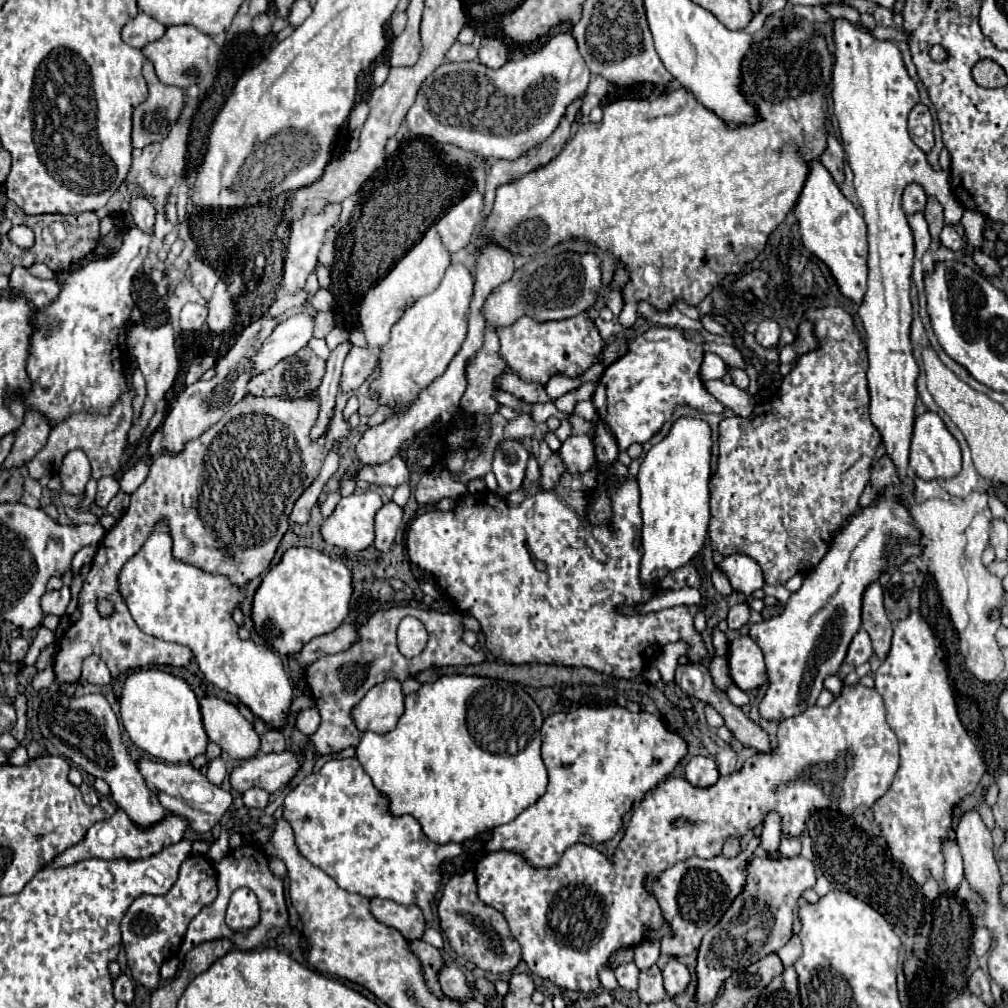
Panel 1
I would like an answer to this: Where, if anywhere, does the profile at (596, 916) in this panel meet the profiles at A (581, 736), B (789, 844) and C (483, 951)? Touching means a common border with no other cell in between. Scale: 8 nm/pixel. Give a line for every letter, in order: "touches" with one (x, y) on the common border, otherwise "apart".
A: touches (539, 866)
B: touches (790, 835)
C: touches (497, 911)

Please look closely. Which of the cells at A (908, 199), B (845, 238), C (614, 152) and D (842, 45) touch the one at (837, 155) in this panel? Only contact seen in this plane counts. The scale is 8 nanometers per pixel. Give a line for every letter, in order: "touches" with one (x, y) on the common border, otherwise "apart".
A: apart
B: touches (829, 173)
C: touches (826, 146)
D: touches (843, 150)

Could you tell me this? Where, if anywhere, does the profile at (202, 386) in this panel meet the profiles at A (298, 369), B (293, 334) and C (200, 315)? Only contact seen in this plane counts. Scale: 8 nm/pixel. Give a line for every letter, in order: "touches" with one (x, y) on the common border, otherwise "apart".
A: touches (247, 385)
B: touches (260, 348)
C: apart

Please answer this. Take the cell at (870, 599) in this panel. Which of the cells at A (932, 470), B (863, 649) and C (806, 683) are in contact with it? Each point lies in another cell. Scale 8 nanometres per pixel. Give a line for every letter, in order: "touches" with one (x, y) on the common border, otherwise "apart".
A: apart
B: touches (869, 638)
C: touches (861, 601)

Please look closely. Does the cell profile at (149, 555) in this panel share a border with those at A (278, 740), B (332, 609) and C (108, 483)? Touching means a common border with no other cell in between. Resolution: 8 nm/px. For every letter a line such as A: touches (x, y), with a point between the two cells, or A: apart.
A: touches (274, 728)
B: touches (275, 650)
C: apart

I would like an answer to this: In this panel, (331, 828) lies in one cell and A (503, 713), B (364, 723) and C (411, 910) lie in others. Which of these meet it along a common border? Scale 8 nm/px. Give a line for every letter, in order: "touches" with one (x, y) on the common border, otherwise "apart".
A: touches (401, 815)
B: apart
C: touches (404, 904)

